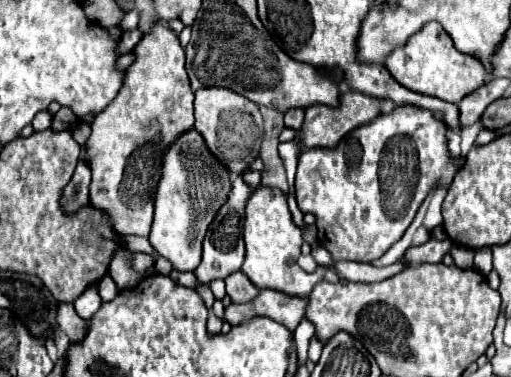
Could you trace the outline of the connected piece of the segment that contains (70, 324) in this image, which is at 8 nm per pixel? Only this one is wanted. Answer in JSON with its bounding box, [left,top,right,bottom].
[56,303,86,341]

